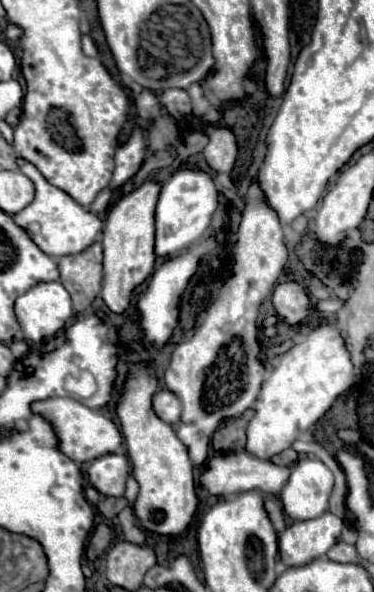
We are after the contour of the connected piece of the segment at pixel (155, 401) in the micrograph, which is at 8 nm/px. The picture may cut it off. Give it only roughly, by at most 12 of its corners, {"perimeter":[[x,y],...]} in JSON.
{"perimeter":[[168,389],[152,397],[152,409],[162,421],[176,425],[180,399]]}

